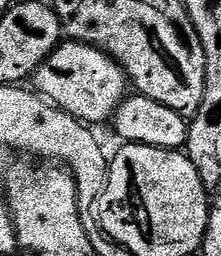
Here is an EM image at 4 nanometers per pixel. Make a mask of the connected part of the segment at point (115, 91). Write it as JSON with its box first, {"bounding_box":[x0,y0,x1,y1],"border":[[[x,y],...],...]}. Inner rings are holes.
{"bounding_box":[33,42,129,126],"border":[[[63,42],[44,62],[33,77],[34,91],[51,101],[57,108],[64,108],[88,126],[103,124],[114,117],[129,92],[127,73],[112,56],[91,44]]]}

